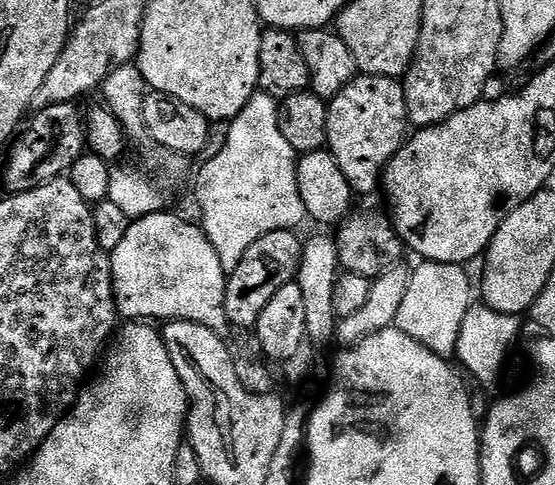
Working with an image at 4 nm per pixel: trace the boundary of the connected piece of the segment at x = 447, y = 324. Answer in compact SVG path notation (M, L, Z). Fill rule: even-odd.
M459 263L420 264L422 267L409 276L407 297L403 297L403 306L399 308L397 330L407 333L419 345L431 349L431 353L442 357L456 356L459 345L460 329L469 307L475 303L475 287L469 284L469 275L464 266Z

